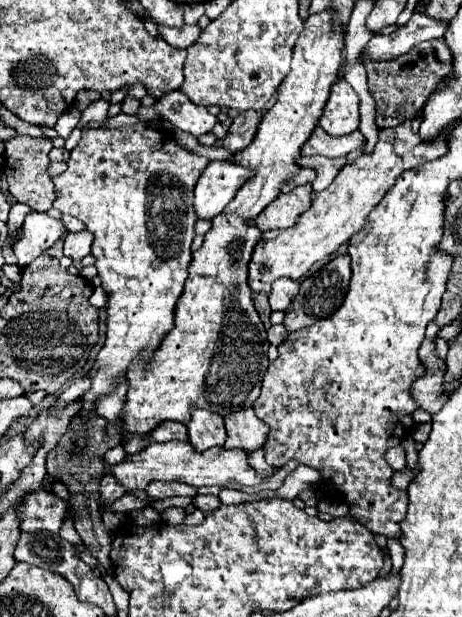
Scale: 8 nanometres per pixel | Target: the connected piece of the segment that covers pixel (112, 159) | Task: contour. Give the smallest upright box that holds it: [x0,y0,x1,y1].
[53,124,209,418]

